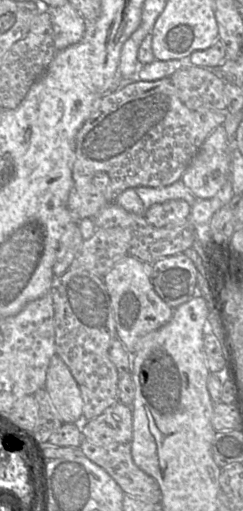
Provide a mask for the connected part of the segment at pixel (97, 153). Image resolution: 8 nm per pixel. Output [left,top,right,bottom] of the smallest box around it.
[68,77,226,222]

